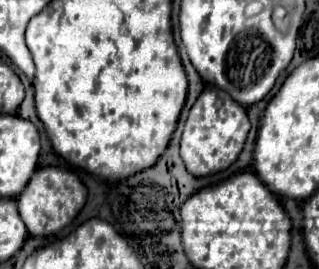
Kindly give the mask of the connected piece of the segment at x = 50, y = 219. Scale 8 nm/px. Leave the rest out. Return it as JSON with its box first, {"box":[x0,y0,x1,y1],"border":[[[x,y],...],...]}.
{"box":[18,167,86,237],"border":[[[42,167],[36,169],[30,177],[24,191],[18,195],[18,211],[24,219],[24,225],[32,237],[44,237],[52,235],[60,229],[64,229],[84,207],[86,203],[86,187],[80,181],[80,177],[64,167]]]}

